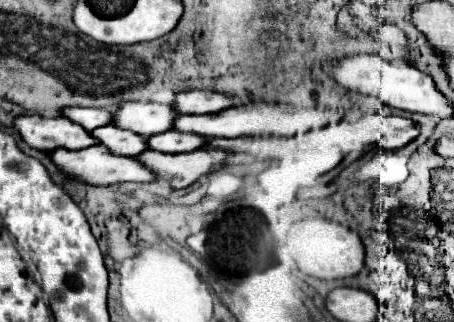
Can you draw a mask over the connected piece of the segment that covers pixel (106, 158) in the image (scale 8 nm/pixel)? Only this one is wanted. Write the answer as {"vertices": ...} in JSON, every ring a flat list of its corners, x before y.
{"vertices":[[90,146,84,150,66,150,56,148,54,152,48,152,52,162,62,168,62,172,70,172,70,176,78,176,78,180,86,180,86,184,94,186,112,186,122,182,152,182,154,174,142,166,136,158,130,156,114,156,104,146]]}

